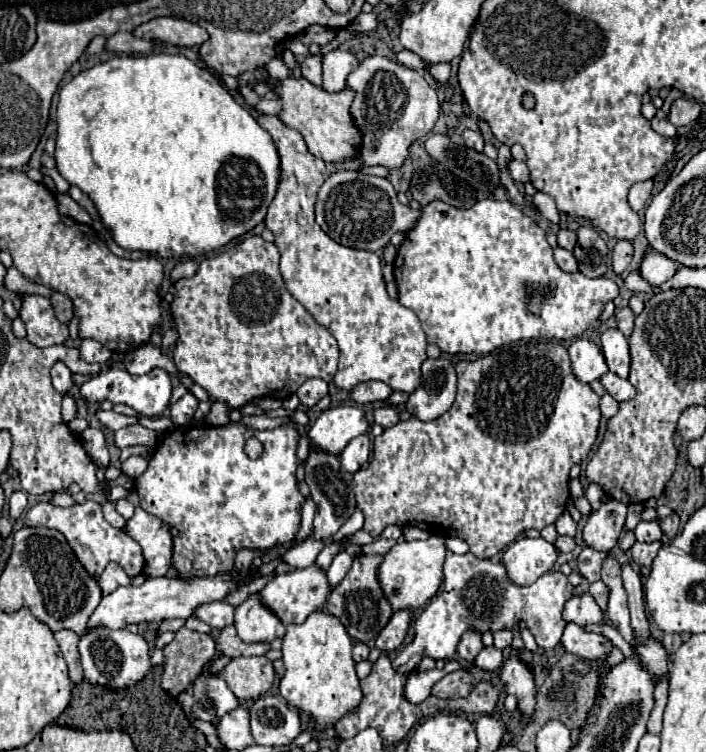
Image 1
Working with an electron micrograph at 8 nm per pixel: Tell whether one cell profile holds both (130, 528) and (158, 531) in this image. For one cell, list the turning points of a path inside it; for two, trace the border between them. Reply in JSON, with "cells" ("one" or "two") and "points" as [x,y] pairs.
{"cells":"one","points":[[144,534]]}

